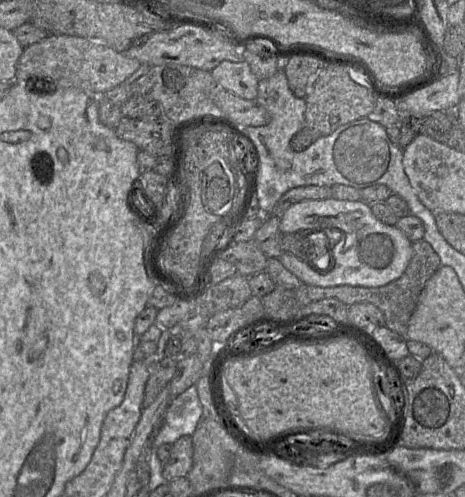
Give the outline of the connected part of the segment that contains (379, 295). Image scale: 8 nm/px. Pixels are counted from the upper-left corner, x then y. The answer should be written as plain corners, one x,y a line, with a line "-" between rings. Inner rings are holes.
425,240
412,242
412,256
404,273
395,281
381,287
358,287
341,285
335,287
316,287
306,284
295,289
296,299
300,306
325,298
336,298
347,306
368,302
375,305
384,316
384,326
401,336
406,336
409,320
416,308
420,293
429,278
442,265
438,254

